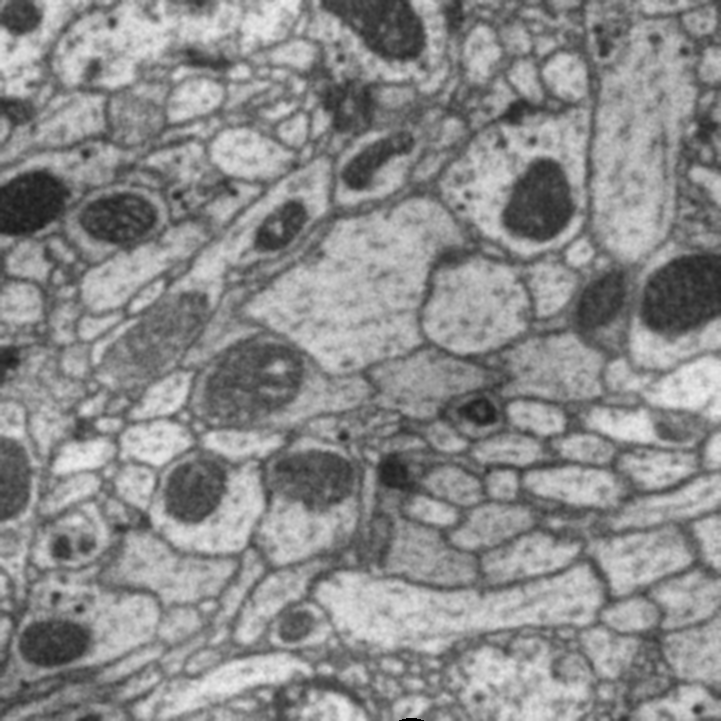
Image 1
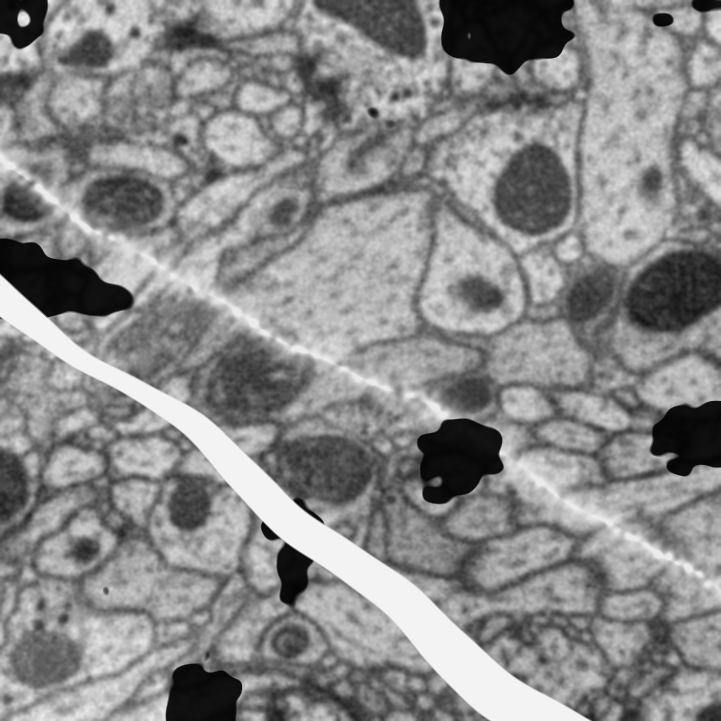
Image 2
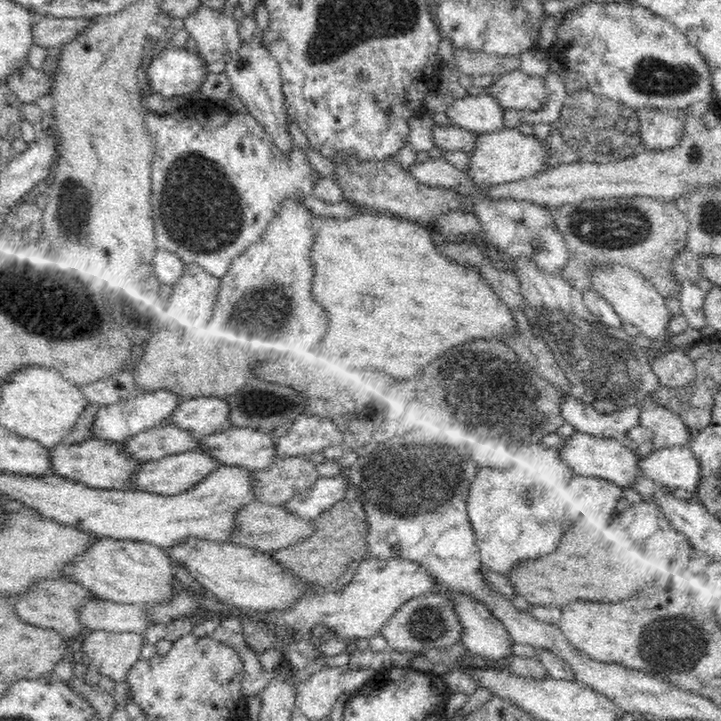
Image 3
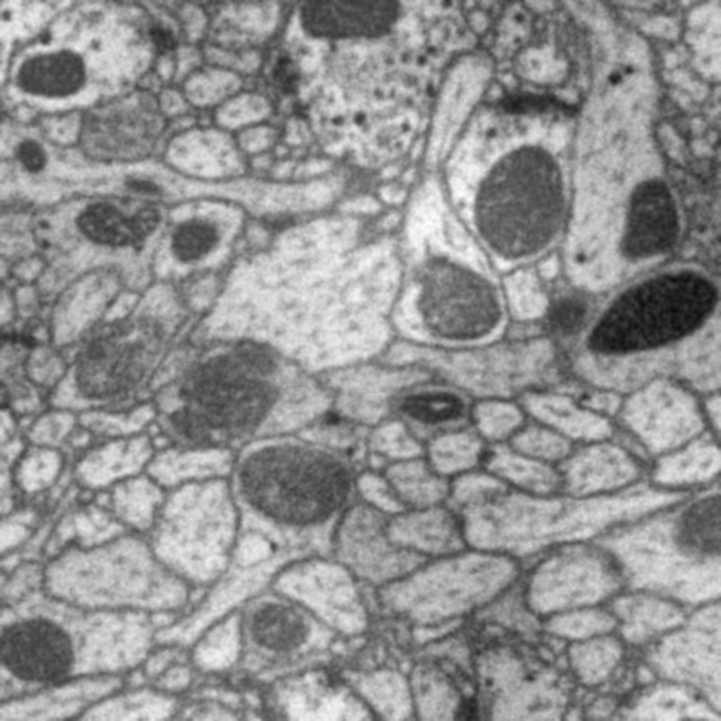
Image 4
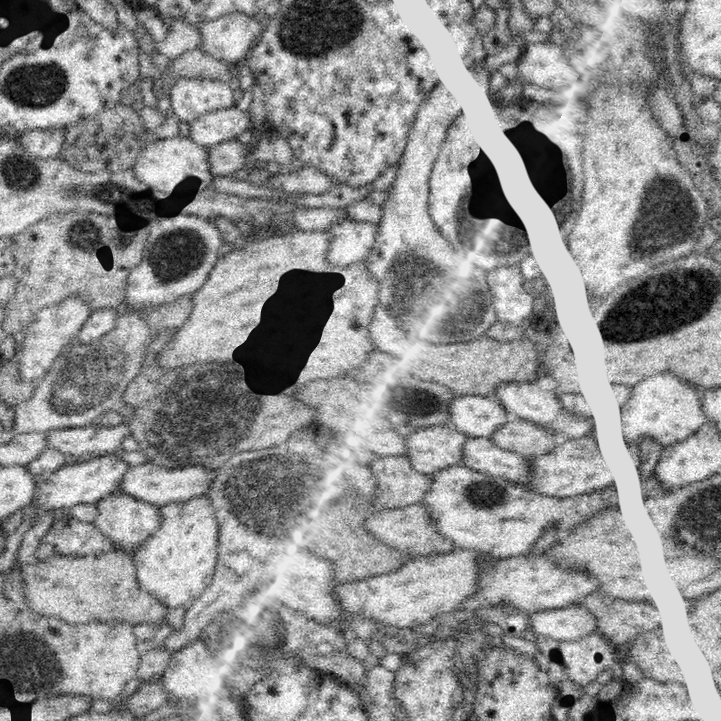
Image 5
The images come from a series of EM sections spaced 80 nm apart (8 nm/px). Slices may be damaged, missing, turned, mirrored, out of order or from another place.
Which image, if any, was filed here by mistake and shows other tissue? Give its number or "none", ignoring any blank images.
none

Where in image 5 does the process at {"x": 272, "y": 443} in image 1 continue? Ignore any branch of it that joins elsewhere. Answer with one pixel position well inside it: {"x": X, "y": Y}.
{"x": 147, "y": 482}

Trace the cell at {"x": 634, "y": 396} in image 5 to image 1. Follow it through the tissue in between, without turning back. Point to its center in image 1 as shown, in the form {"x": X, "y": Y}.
{"x": 708, "y": 386}

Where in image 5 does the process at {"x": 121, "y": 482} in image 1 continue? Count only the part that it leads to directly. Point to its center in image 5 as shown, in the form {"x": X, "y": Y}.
{"x": 127, "y": 522}

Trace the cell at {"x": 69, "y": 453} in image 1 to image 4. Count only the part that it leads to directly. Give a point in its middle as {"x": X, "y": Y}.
{"x": 39, "y": 467}

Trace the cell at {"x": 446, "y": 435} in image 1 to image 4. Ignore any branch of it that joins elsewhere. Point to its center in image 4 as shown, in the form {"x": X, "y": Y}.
{"x": 392, "y": 437}

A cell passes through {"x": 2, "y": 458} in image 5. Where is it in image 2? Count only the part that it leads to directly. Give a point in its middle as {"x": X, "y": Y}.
{"x": 65, "y": 428}

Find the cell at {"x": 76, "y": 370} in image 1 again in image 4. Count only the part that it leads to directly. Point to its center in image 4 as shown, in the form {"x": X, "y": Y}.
{"x": 45, "y": 365}

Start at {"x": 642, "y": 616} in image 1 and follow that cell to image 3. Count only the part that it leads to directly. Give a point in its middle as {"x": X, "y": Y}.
{"x": 96, "y": 614}

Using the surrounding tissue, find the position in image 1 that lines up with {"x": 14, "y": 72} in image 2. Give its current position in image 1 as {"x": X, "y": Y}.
{"x": 5, "y": 95}

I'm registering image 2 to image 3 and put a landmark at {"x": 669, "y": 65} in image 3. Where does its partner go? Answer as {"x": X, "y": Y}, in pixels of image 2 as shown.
{"x": 67, "y": 38}

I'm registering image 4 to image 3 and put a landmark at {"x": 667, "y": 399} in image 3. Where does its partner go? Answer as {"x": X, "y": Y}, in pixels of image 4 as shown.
{"x": 60, "y": 395}

